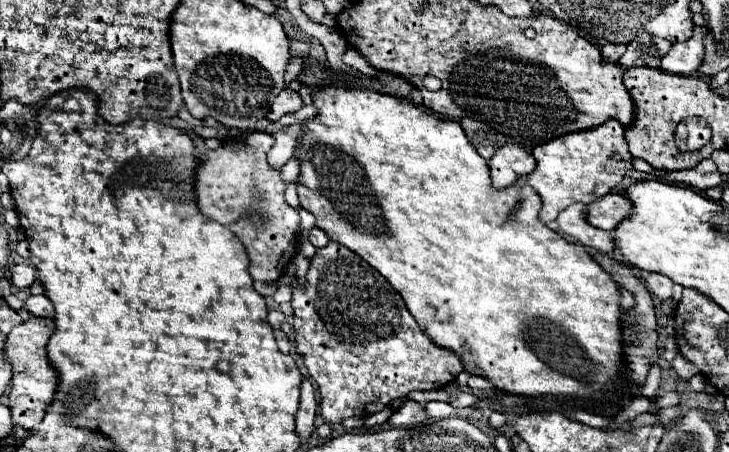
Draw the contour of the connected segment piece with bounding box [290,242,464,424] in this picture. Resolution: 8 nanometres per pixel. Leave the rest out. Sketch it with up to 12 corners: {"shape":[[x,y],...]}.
{"shape":[[330,242],[292,284],[328,424],[464,370]]}

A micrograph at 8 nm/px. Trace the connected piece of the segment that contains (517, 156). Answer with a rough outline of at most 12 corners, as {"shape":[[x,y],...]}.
{"shape":[[516,144],[496,150],[488,162],[494,188],[512,186],[536,168]]}

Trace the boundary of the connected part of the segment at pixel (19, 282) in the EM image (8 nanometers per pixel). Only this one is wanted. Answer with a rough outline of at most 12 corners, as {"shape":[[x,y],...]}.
{"shape":[[26,262],[10,268],[10,282],[28,288],[36,270]]}

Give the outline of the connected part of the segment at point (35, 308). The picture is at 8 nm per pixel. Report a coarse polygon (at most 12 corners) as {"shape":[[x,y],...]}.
{"shape":[[28,296],[32,316],[54,318],[54,306],[46,296]]}

